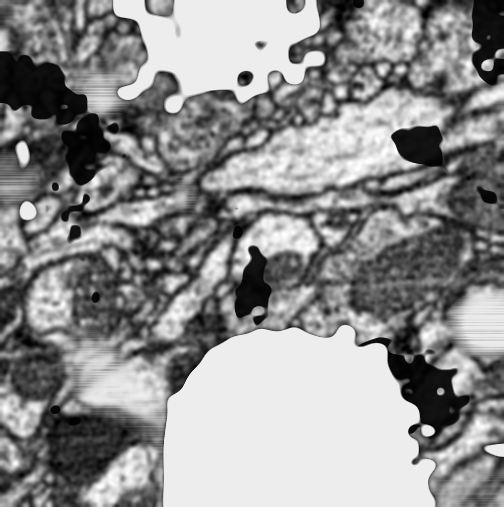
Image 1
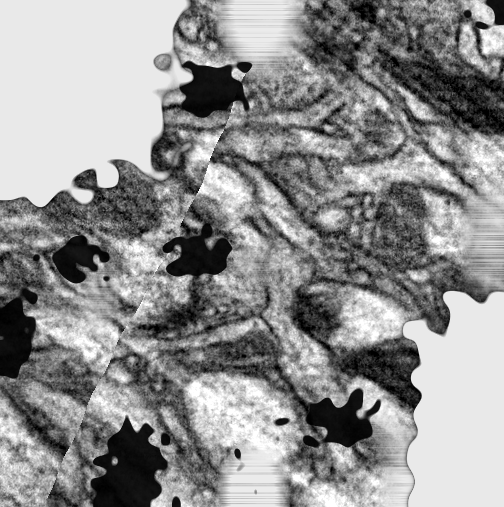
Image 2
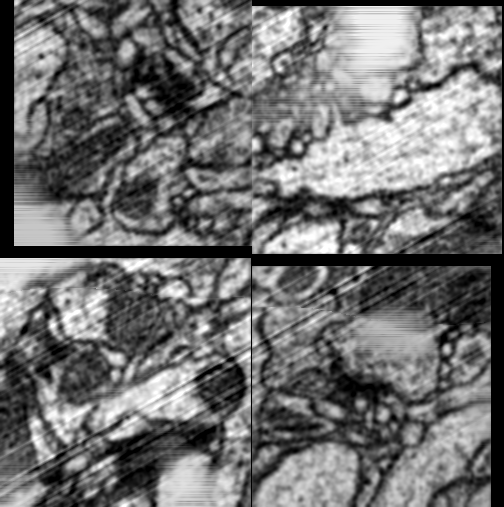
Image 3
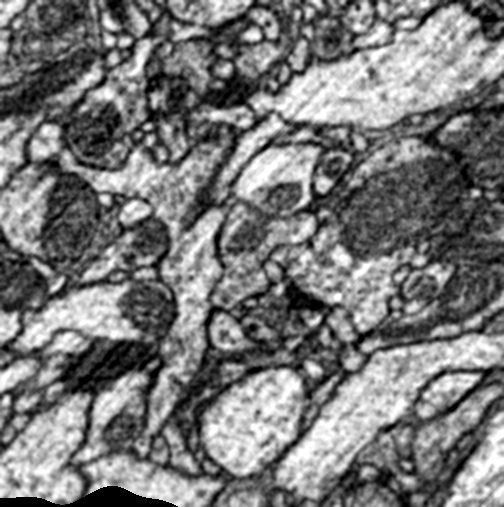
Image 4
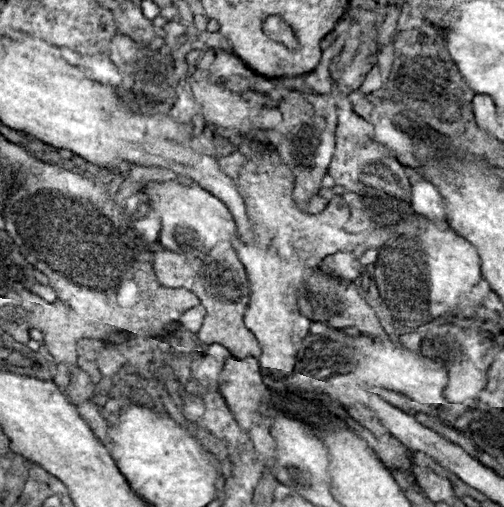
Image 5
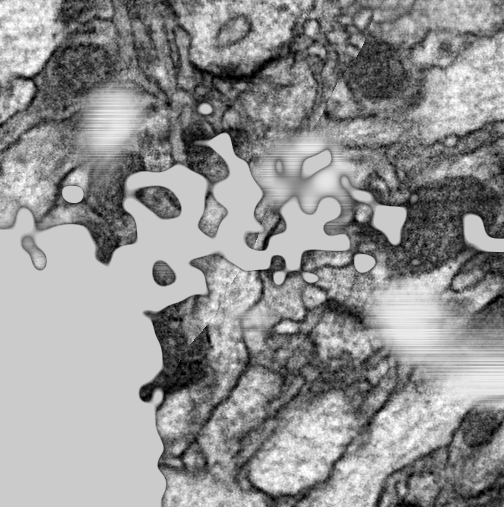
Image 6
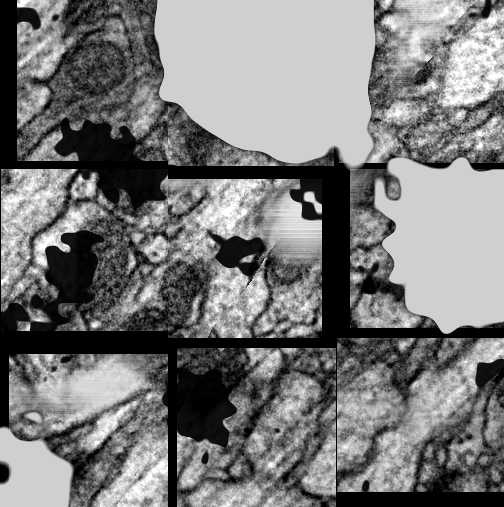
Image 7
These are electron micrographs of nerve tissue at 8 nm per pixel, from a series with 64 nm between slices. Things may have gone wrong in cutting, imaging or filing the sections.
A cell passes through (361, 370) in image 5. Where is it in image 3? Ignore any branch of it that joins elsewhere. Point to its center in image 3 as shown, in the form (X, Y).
(204, 390)

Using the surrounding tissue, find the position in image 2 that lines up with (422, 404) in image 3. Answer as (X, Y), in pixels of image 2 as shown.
(127, 310)

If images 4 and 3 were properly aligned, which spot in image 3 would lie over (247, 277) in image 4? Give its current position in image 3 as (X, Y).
(298, 356)

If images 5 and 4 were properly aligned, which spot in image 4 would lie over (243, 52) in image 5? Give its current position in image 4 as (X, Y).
(245, 4)

